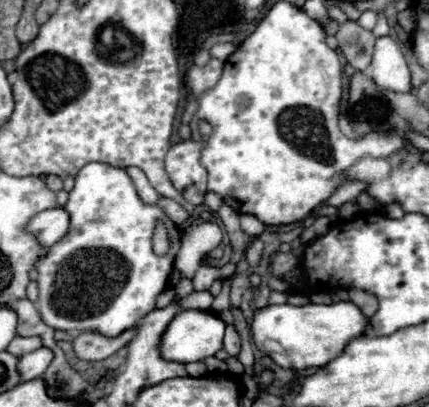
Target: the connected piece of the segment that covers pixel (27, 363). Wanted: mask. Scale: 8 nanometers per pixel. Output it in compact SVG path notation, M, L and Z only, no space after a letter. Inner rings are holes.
M43 346L21 356L17 362L17 370L21 370L21 380L25 382L25 380L39 378L47 370L51 360L53 360L53 352L49 348L43 348Z

